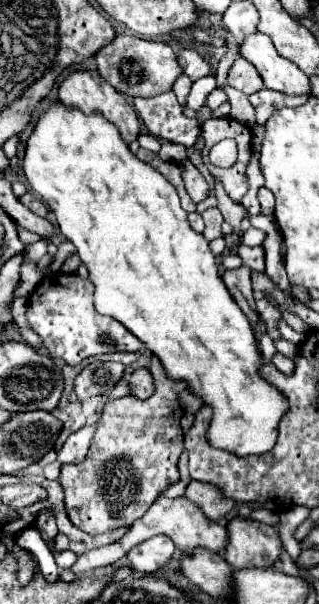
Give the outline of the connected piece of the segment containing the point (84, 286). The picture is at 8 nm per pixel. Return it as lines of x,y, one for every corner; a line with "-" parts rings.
50,273
46,275
28,299
28,323
42,339
52,359
62,359
66,365
78,365
86,357
116,353
116,351
140,351
142,341
136,341
128,329
124,329
116,319
98,315
94,309
94,285
90,279
80,279
74,275

